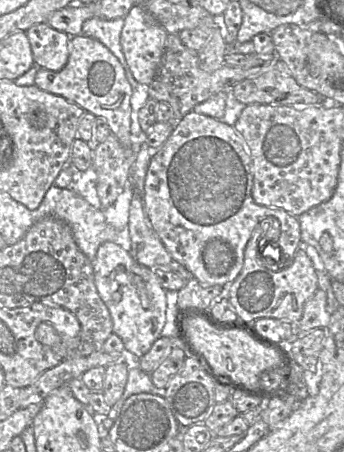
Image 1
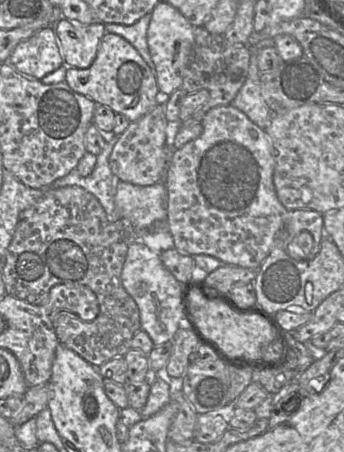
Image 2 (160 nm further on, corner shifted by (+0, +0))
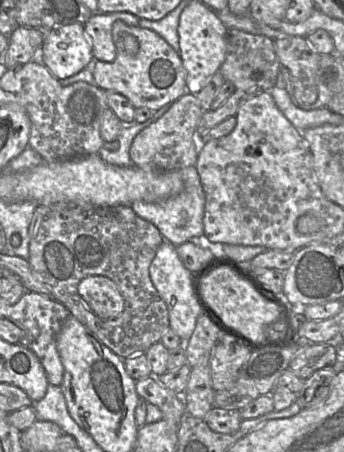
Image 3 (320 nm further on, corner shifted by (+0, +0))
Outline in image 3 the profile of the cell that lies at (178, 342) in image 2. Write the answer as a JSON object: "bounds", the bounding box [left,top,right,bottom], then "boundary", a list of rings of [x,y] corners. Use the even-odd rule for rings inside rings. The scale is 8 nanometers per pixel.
{"bounds":[185,309,226,368],"boundary":[[[207,309],[198,317],[195,329],[185,344],[185,364],[191,368],[196,367],[210,353],[220,335],[223,334],[226,332],[219,317],[215,312]]]}

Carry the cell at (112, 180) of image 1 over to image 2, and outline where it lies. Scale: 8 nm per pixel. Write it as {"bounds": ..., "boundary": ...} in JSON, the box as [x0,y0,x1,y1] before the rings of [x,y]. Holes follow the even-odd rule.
{"bounds":[109,103,174,185],"boundary":[[[159,103],[145,116],[131,122],[118,139],[109,156],[109,167],[120,182],[134,185],[153,185],[163,179],[167,169],[170,154],[174,149],[167,145],[166,104]]]}

